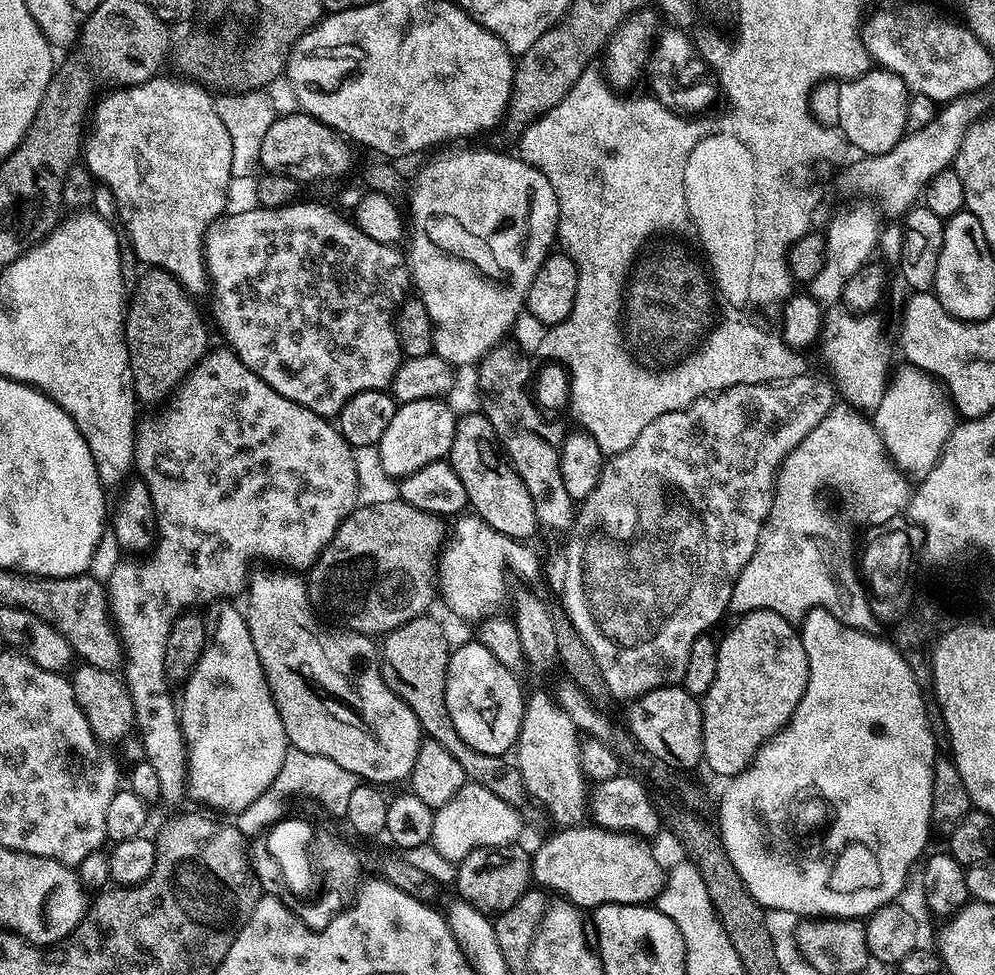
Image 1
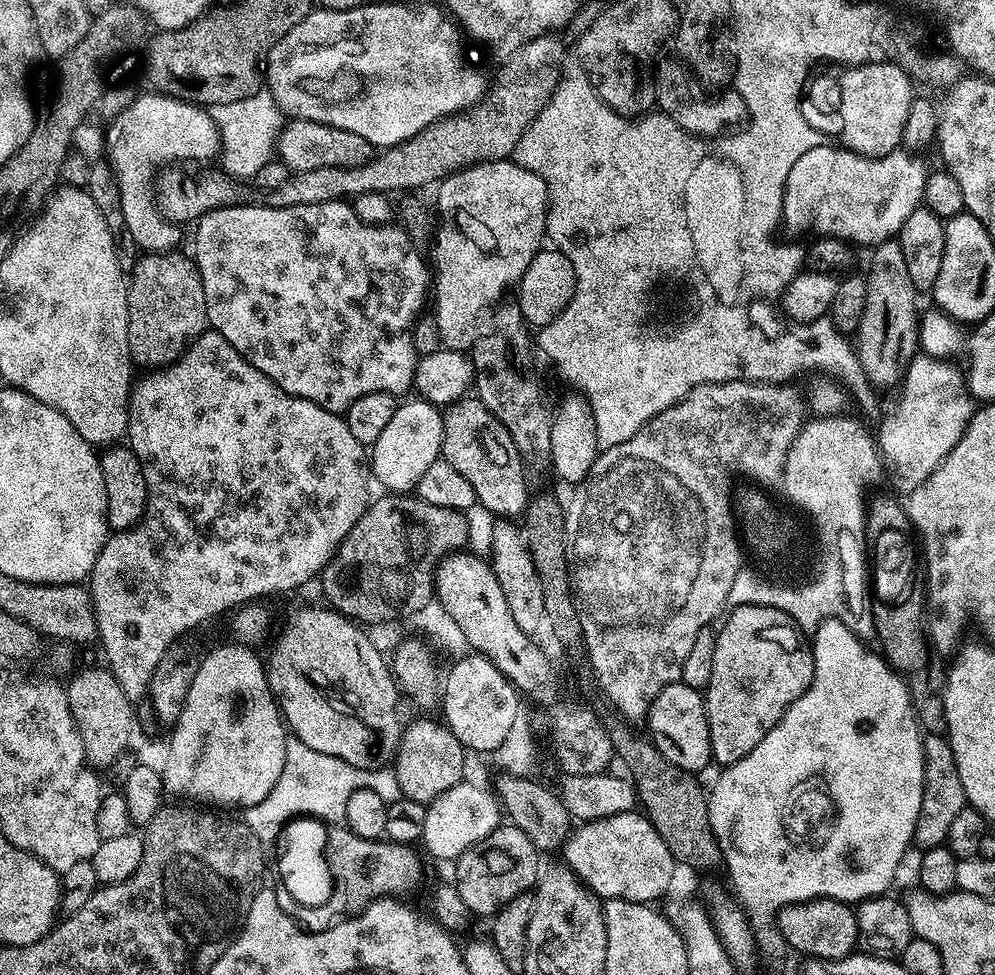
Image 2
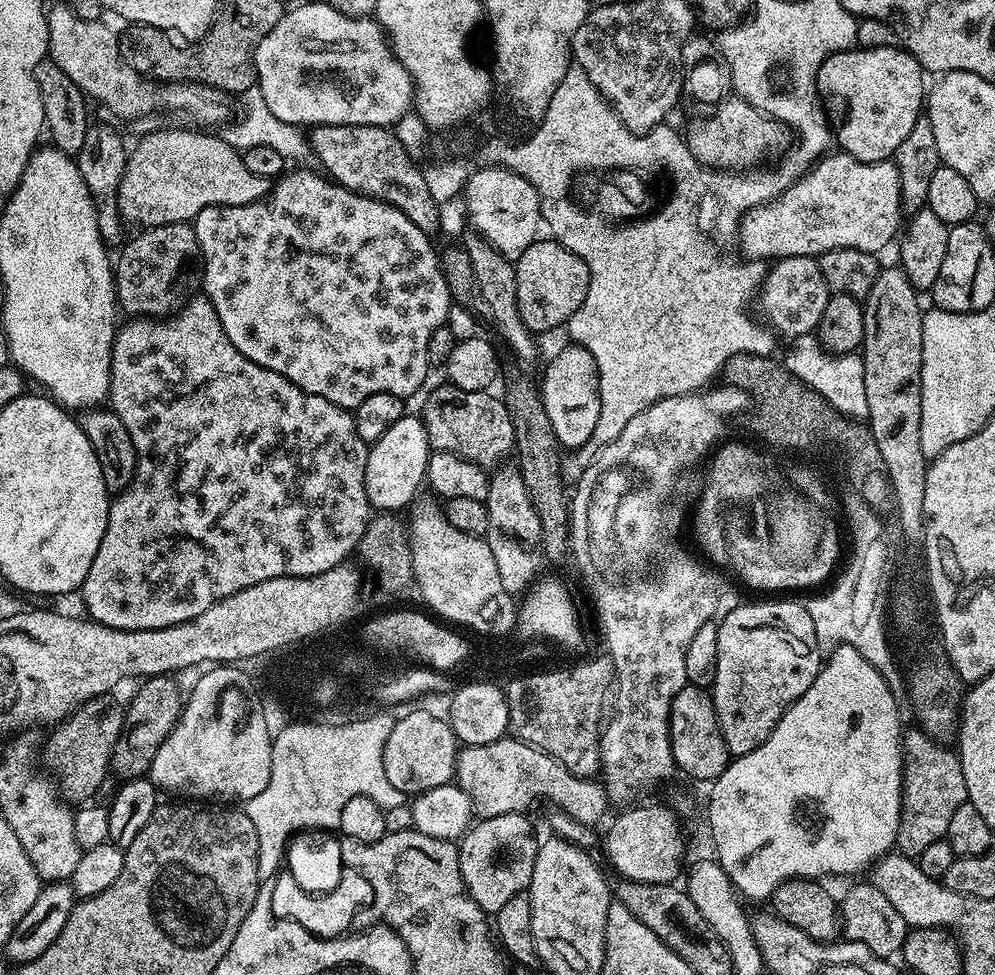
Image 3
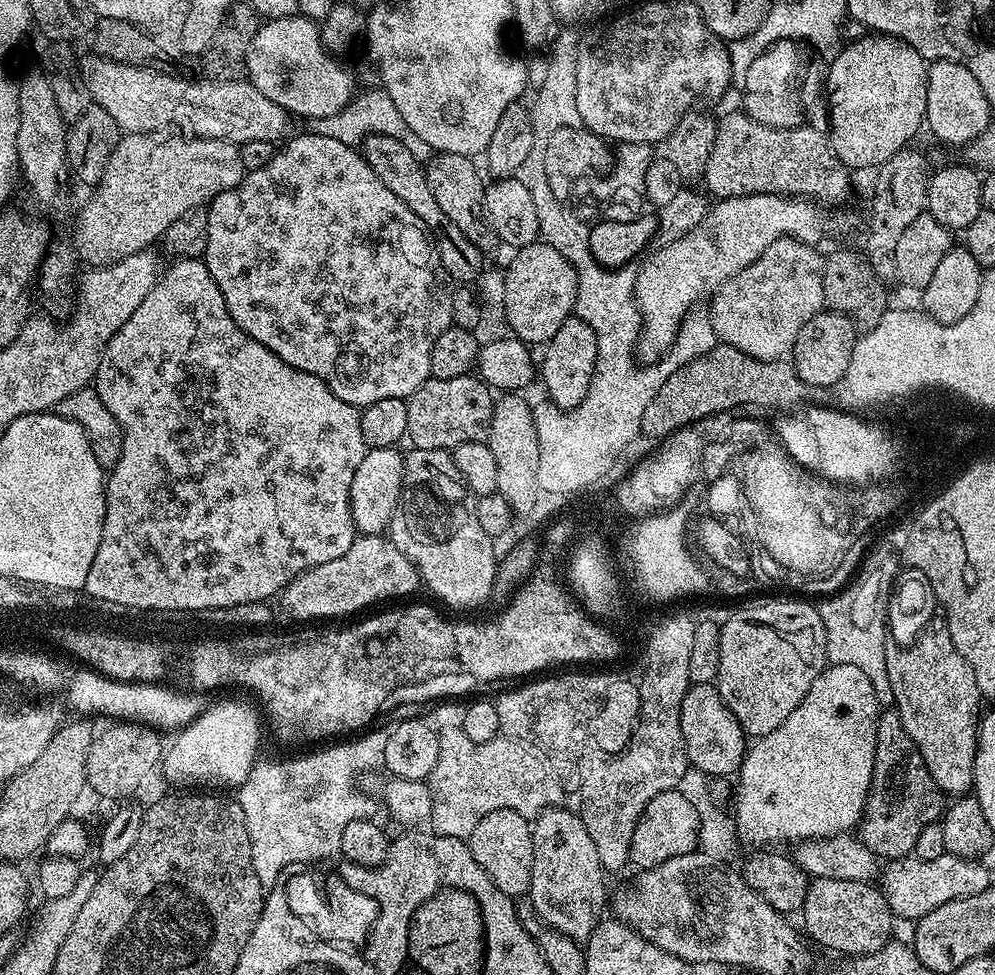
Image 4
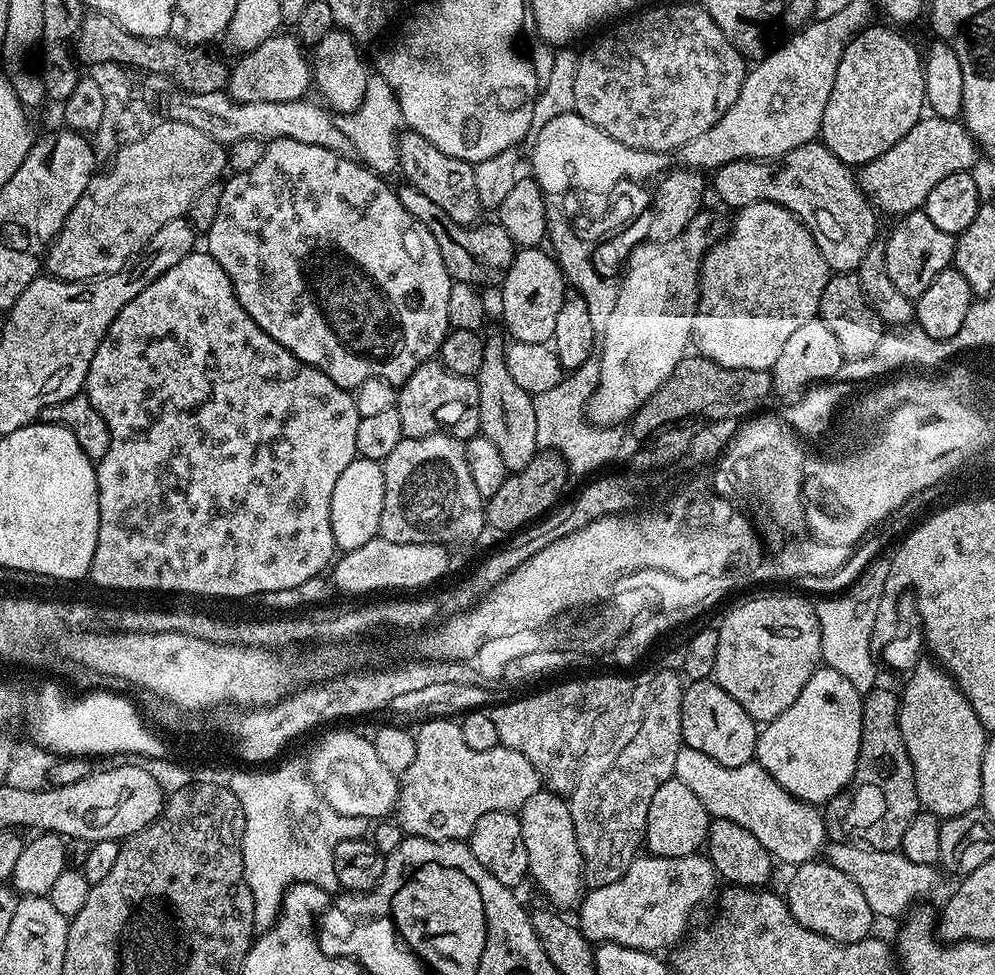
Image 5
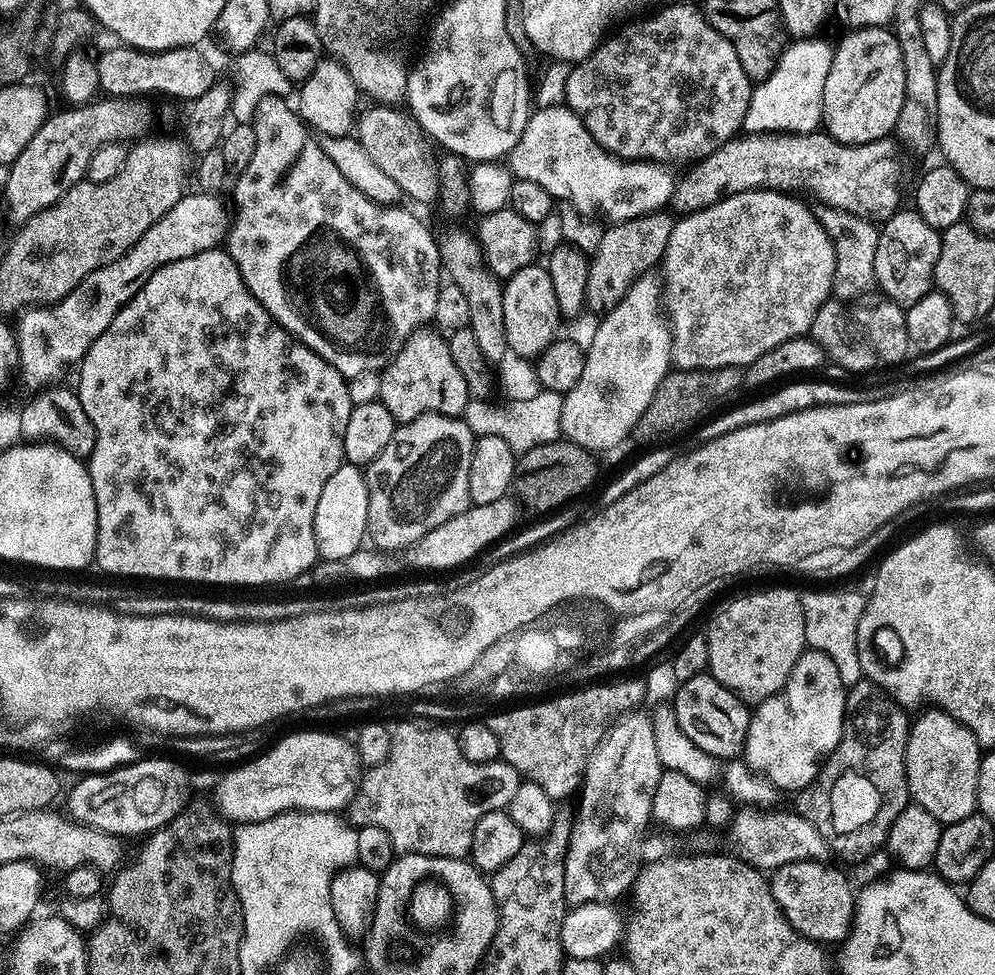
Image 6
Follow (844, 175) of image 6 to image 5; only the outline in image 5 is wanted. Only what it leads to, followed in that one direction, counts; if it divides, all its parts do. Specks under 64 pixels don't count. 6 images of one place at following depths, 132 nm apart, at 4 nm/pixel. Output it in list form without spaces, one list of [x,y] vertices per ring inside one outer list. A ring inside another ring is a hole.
[[[935,114],[925,115],[886,154],[863,165],[858,172],[860,191],[868,198],[873,209],[889,212],[892,218],[899,218],[908,212],[923,209],[926,194],[955,172],[975,169],[977,149],[967,129],[959,119],[944,120]]]

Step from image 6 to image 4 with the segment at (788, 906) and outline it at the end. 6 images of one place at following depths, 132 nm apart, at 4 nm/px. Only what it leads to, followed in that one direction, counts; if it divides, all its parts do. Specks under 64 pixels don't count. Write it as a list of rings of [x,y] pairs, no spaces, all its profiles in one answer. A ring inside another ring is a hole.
[[[838,878],[813,879],[806,890],[802,909],[807,939],[813,945],[821,944],[832,952],[841,952],[844,958],[874,954],[893,939],[894,917],[883,891],[868,882],[838,882]]]

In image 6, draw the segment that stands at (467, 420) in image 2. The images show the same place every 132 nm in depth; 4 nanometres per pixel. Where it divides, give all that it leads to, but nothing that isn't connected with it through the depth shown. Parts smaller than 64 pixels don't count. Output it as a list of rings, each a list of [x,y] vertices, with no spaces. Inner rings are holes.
[[[421,330],[411,336],[387,368],[379,373],[378,379],[378,399],[390,410],[397,425],[408,424],[427,412],[463,417],[470,399],[466,378],[462,378],[462,370],[458,370],[454,358],[450,358],[447,339],[436,330]]]

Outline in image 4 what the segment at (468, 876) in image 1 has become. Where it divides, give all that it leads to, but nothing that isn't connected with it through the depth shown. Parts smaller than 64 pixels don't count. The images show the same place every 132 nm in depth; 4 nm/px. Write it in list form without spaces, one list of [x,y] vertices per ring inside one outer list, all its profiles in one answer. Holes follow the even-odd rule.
[[[494,810],[494,814],[486,814],[486,818],[474,826],[474,834],[468,836],[466,843],[474,862],[486,870],[490,882],[494,882],[502,894],[519,898],[527,893],[534,870],[534,838],[529,817],[514,810]]]

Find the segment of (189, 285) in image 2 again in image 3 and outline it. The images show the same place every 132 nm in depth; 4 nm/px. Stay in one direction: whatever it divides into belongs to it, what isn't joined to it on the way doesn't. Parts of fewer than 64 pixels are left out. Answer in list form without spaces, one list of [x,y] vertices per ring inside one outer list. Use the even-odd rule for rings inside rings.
[[[174,222],[137,233],[119,249],[120,257],[114,260],[117,305],[132,318],[167,317],[181,303],[180,291],[202,264],[195,227],[188,222]]]

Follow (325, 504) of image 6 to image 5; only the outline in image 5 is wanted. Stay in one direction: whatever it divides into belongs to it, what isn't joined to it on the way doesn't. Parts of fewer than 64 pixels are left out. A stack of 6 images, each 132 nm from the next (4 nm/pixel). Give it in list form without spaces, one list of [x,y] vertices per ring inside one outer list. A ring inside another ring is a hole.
[[[357,458],[350,462],[350,466],[346,466],[346,470],[342,470],[330,498],[330,522],[334,530],[334,542],[341,553],[358,550],[358,546],[366,546],[366,542],[377,539],[385,494],[381,461]]]

